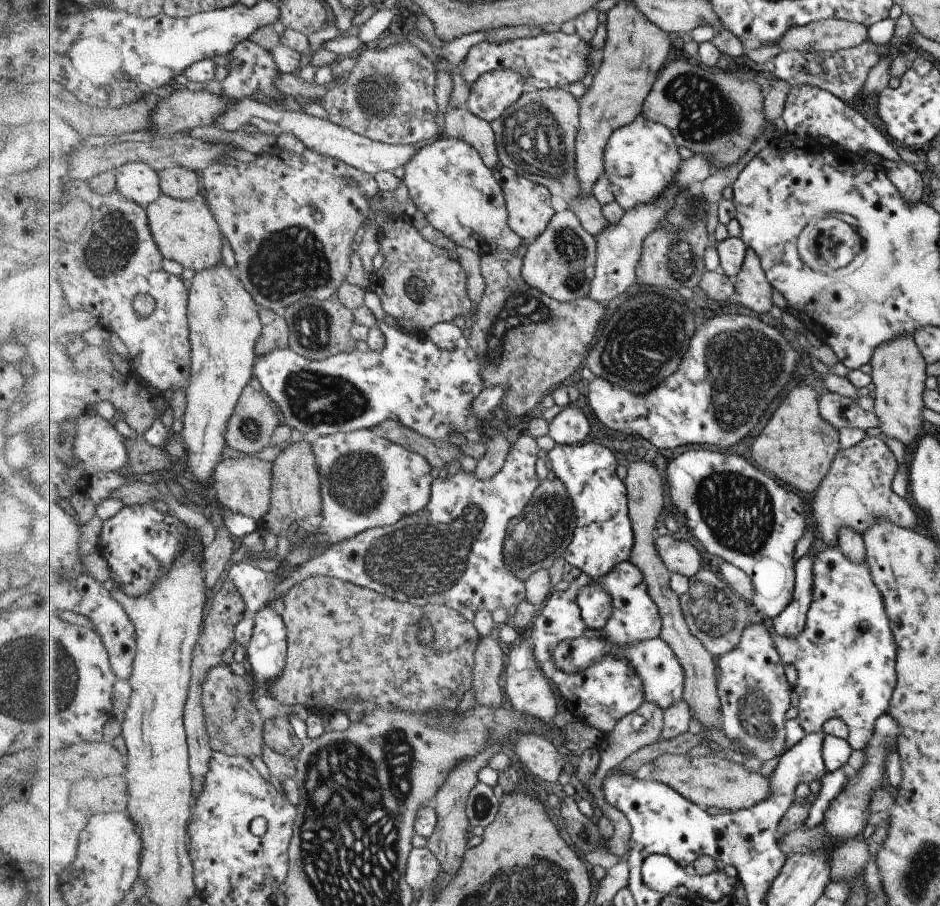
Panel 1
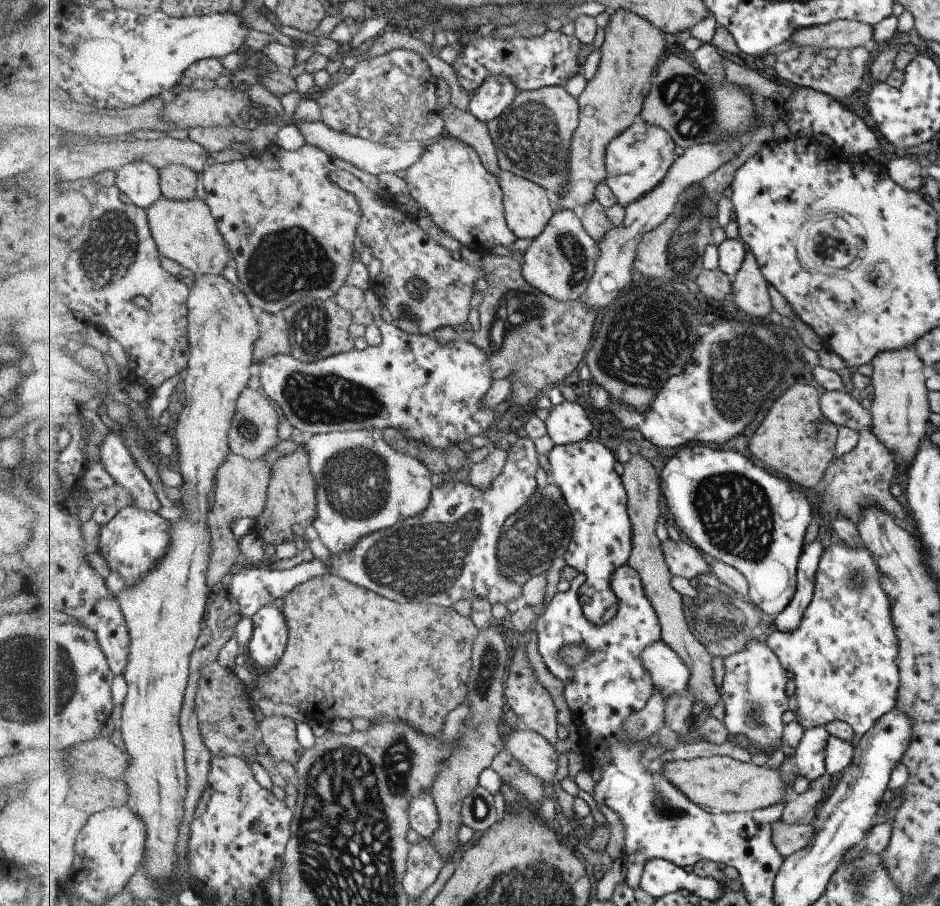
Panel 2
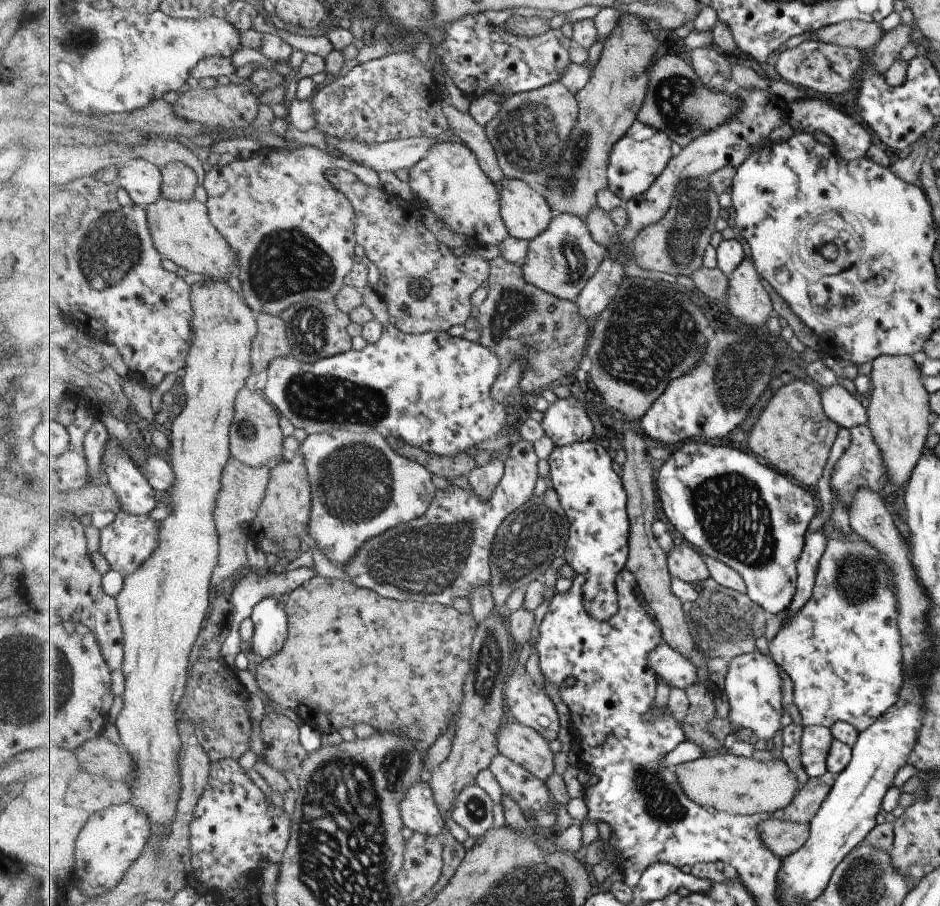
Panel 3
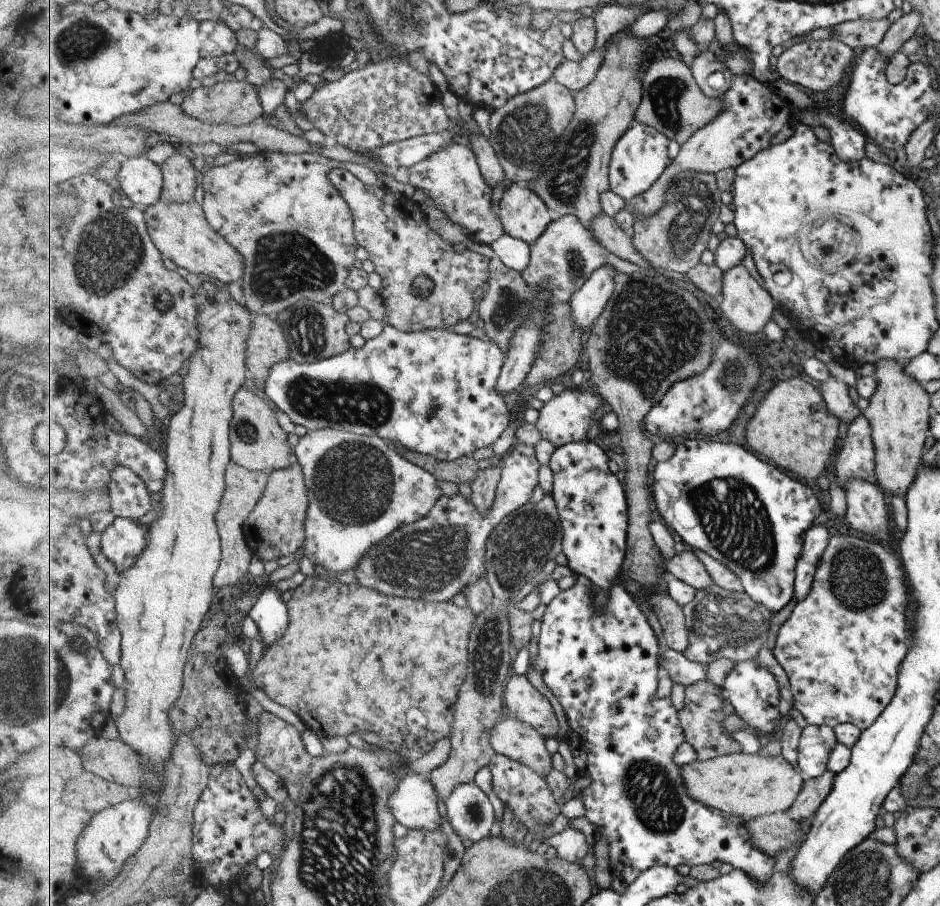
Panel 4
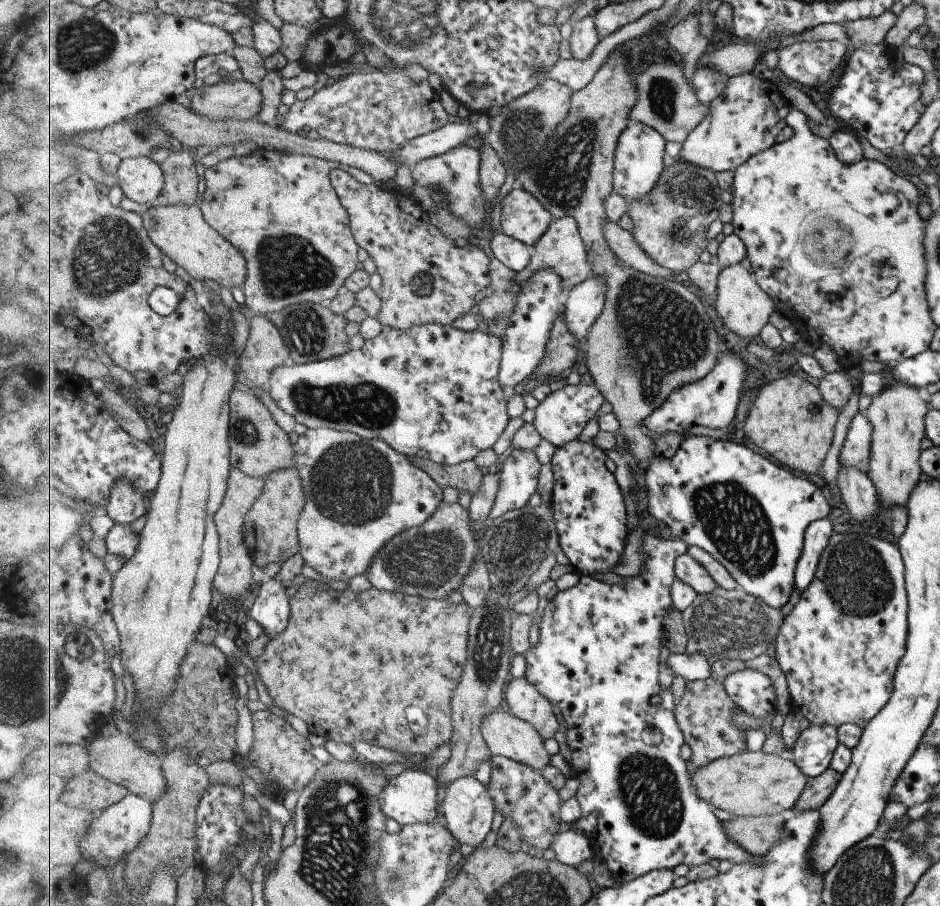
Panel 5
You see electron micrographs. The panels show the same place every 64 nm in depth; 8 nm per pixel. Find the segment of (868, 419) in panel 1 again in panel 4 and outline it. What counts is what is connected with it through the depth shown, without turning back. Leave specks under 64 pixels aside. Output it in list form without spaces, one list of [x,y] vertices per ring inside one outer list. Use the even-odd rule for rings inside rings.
[[[830,376],[823,384],[820,384],[819,390],[827,410],[835,415],[839,422],[851,424],[853,418],[862,414],[849,397],[847,385],[839,379],[836,380]]]

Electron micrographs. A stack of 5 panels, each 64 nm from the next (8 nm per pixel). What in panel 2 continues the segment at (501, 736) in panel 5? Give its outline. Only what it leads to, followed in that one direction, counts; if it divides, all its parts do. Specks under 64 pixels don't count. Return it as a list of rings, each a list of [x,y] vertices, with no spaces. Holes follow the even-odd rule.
[[[522,726],[513,730],[507,737],[506,750],[531,774],[542,781],[552,783],[559,766],[559,752],[553,748],[550,739],[538,731]]]

